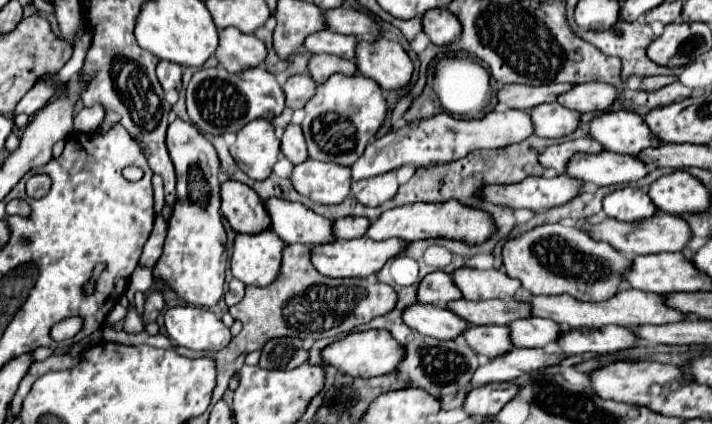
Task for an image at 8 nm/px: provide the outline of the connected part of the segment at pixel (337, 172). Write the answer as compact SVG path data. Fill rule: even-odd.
M304 161L294 167L292 185L304 197L322 205L338 205L350 195L350 169L334 163Z

